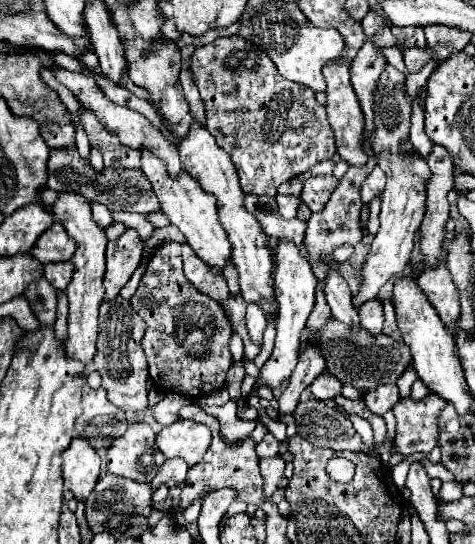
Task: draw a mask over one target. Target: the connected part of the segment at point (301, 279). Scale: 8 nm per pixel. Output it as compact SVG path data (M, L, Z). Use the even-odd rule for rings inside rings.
M279 239L273 255L275 255L275 299L279 303L277 339L275 339L275 349L273 349L271 359L265 363L265 367L261 369L261 375L257 379L257 385L267 383L271 389L279 387L297 365L299 335L307 323L309 313L313 311L315 289L317 289L317 277L313 275L309 261L299 255L299 249L295 243L291 243L287 239Z

